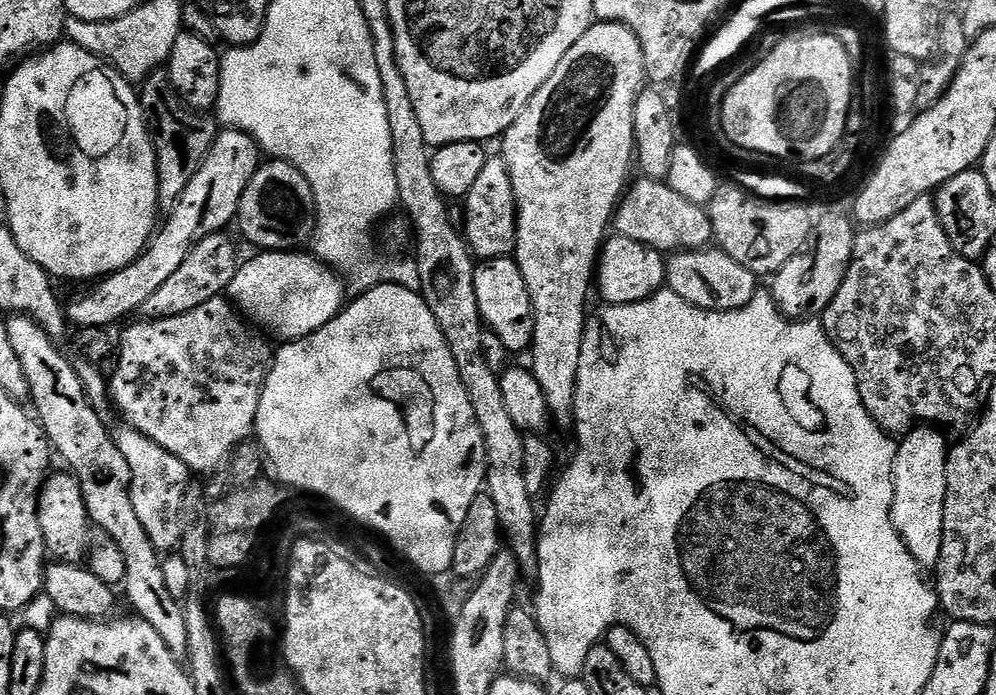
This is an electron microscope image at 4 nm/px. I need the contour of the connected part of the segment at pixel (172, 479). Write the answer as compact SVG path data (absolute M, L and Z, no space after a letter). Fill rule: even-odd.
M127 426L121 429L120 433L115 433L114 439L118 450L122 450L122 458L126 458L130 466L130 502L134 502L134 514L138 514L138 522L142 522L156 551L161 554L171 553L179 549L182 539L180 515L184 495L190 483L188 467L166 450L162 450L158 442L146 438L141 432Z

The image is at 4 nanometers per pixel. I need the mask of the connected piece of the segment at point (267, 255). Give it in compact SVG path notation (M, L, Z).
M300 250L291 252L261 251L253 260L248 260L245 264L243 261L237 267L226 293L227 299L235 305L241 316L251 321L261 333L267 334L269 337L277 336L277 341L280 342L301 340L314 335L318 330L322 330L322 326L326 326L326 322L333 320L346 304L346 299L344 300L345 281L315 256L311 254L303 256L304 254Z

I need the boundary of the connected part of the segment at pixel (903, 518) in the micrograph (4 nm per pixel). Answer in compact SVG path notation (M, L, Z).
M936 426L913 427L912 431L897 443L896 457L892 463L892 477L894 478L892 525L902 538L906 550L924 570L935 569L938 554L942 554L942 526L946 510L946 466L948 465L950 444L949 441L944 441L944 436L940 432L943 431Z

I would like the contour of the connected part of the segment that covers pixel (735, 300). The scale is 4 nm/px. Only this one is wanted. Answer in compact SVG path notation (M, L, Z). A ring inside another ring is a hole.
M716 246L701 248L695 252L683 251L669 255L664 279L666 286L674 294L678 294L678 298L707 312L737 312L758 295L756 288L758 277L750 270L738 266L734 258L730 258Z

